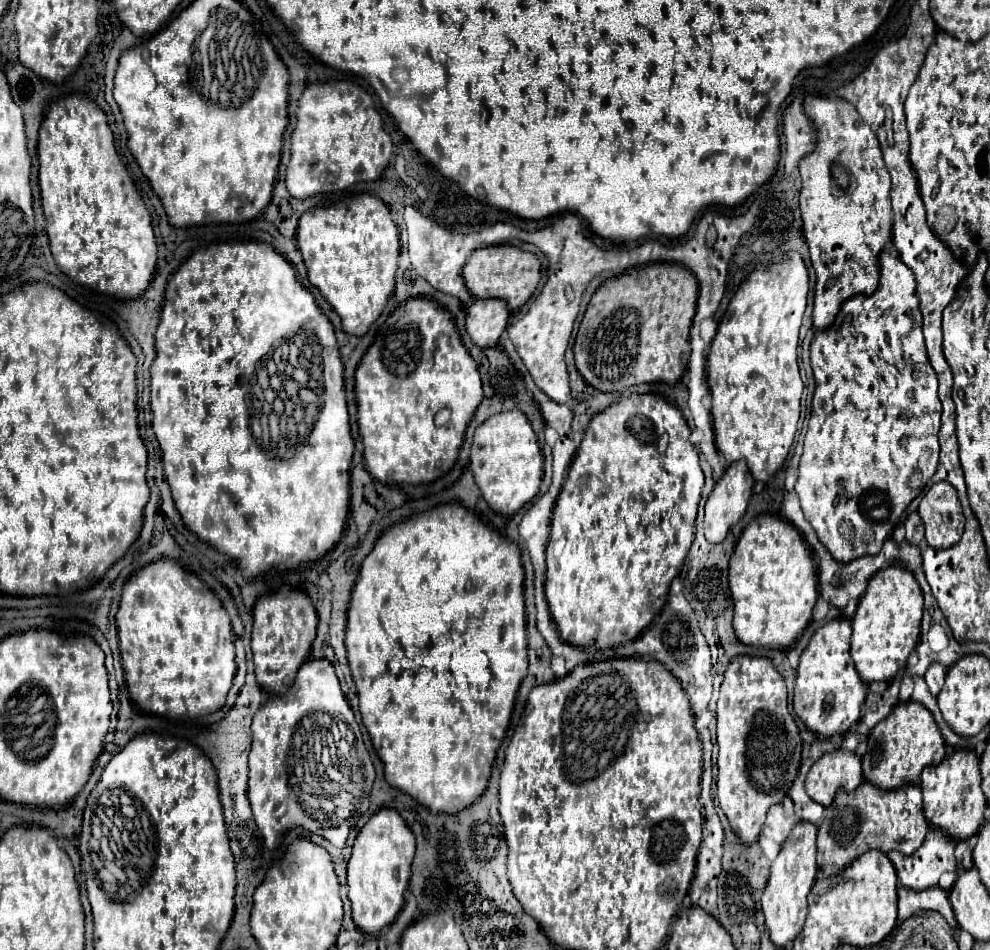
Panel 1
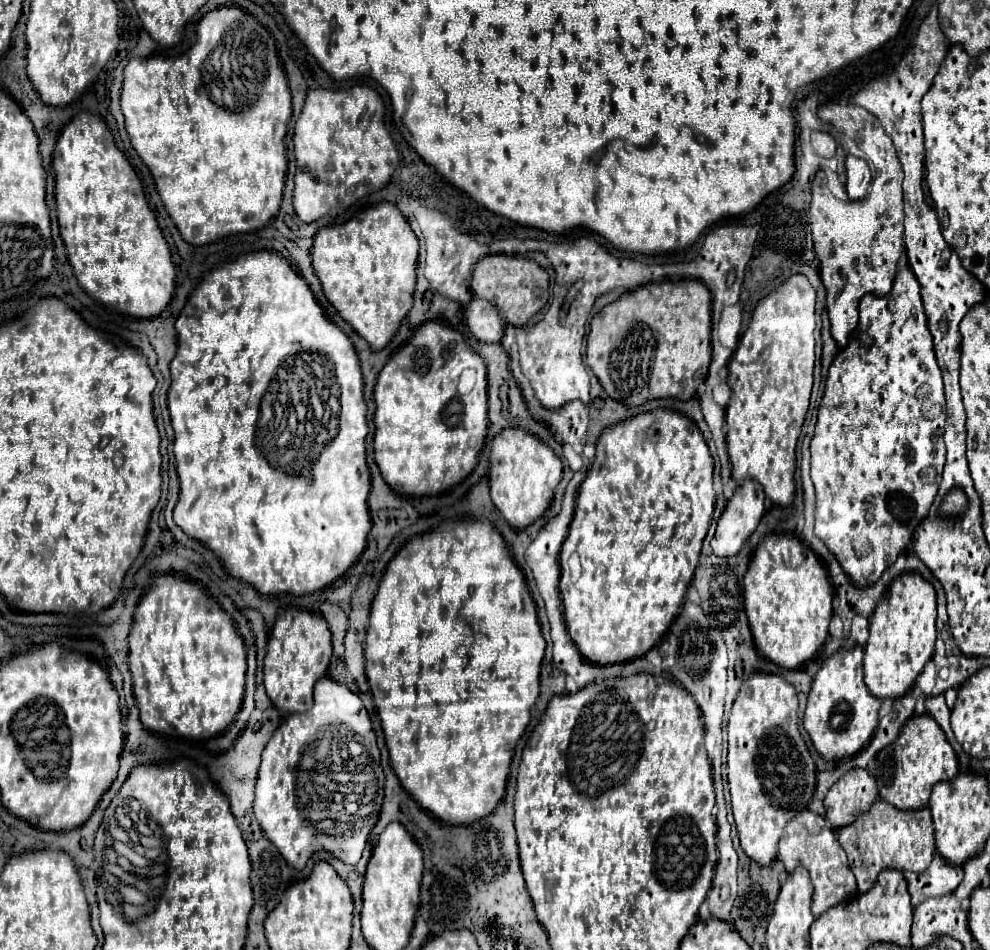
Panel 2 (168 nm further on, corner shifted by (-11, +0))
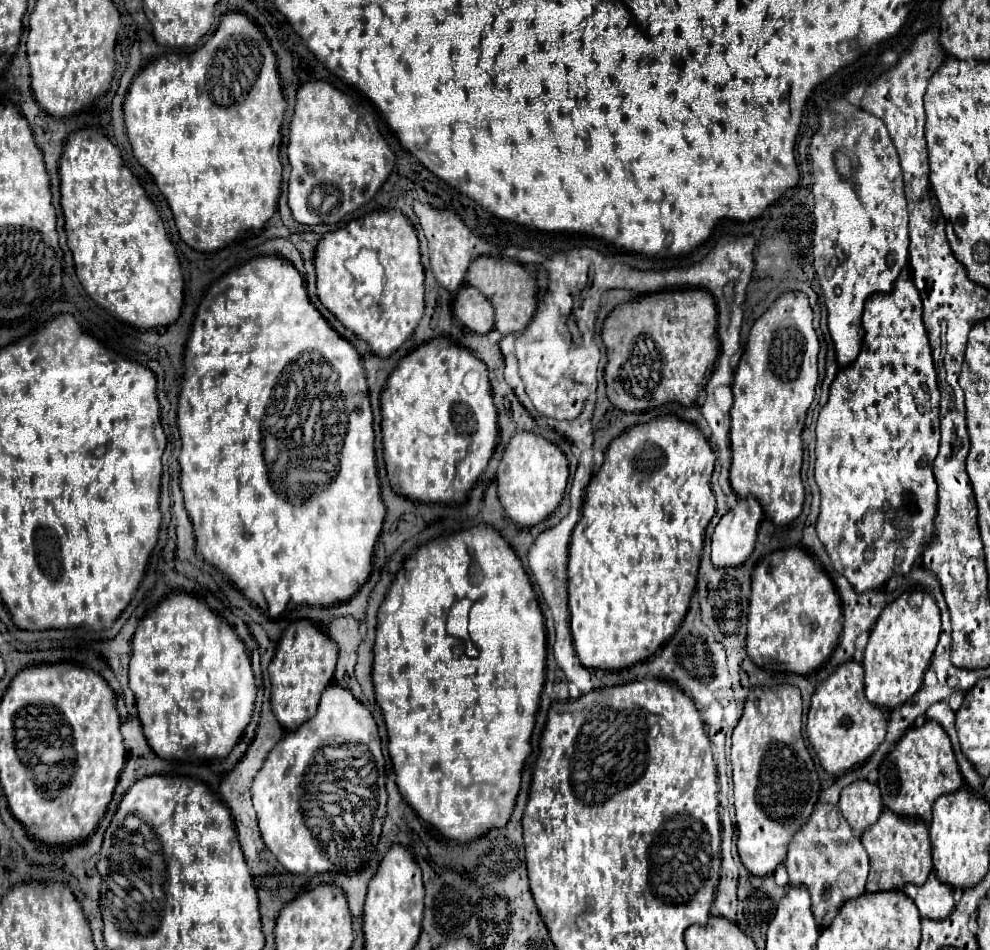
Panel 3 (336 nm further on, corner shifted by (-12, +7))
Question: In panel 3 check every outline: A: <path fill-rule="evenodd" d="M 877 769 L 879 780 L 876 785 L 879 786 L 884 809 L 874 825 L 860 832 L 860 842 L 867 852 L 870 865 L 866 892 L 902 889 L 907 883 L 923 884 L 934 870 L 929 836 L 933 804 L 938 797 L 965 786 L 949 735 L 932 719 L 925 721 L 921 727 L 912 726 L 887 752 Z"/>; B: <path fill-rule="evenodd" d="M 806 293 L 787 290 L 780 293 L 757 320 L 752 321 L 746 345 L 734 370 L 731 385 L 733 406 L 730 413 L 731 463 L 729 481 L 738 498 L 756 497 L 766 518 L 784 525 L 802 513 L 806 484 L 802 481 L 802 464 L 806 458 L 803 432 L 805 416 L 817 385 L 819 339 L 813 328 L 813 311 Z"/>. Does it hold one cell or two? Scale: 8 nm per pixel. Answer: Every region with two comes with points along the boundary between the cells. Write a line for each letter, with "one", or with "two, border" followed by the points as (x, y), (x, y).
A: two, border (884, 807), (886, 806), (904, 816), (918, 816), (928, 826)
B: one

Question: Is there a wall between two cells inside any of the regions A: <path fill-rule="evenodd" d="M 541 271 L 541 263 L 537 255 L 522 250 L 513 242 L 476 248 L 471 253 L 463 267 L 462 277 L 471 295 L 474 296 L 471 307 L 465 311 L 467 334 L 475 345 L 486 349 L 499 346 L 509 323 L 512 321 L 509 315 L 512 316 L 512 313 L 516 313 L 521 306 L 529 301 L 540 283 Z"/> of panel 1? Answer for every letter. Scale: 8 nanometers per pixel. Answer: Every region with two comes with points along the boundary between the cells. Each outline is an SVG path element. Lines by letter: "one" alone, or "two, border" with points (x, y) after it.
A: two, border (474, 299), (478, 297), (497, 297), (506, 303), (511, 313)

